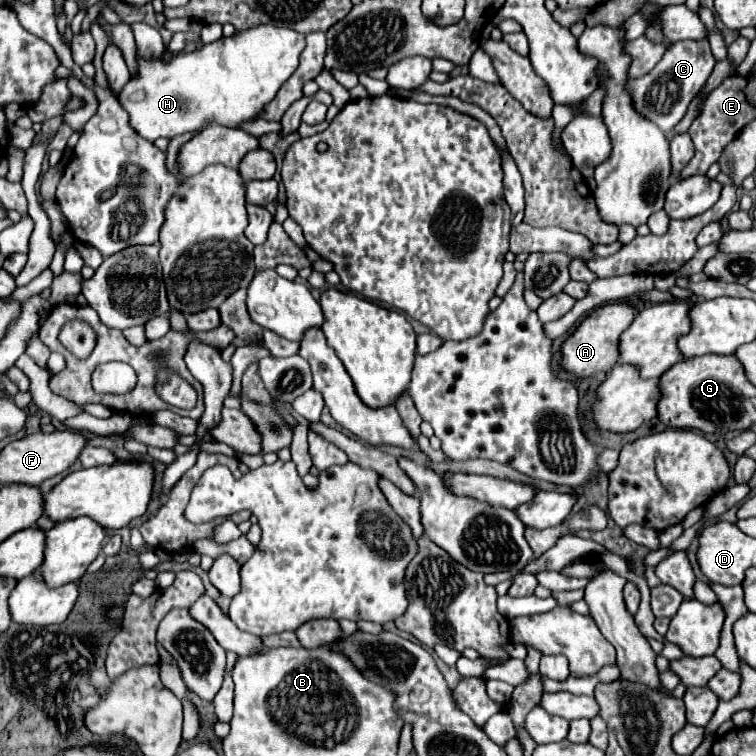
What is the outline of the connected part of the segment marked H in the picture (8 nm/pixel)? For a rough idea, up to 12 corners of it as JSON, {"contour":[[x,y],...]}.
{"contour":[[259,24],[135,56],[119,102],[149,142],[255,120],[305,36]]}

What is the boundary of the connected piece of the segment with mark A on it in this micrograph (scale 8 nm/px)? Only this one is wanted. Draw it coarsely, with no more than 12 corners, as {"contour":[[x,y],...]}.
{"contour":[[595,308],[565,340],[563,368],[581,378],[619,362],[639,308]]}

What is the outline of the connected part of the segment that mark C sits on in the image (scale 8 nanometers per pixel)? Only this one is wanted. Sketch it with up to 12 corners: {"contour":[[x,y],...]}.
{"contour":[[707,40],[671,44],[627,82],[633,108],[679,124],[715,66]]}

